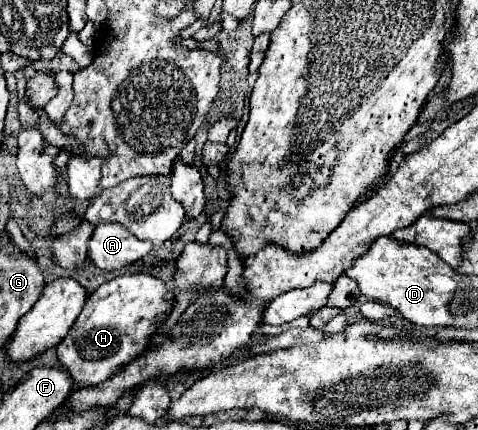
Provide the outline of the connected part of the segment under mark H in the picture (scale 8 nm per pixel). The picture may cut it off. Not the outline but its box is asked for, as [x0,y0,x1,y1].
[56,273,174,391]

